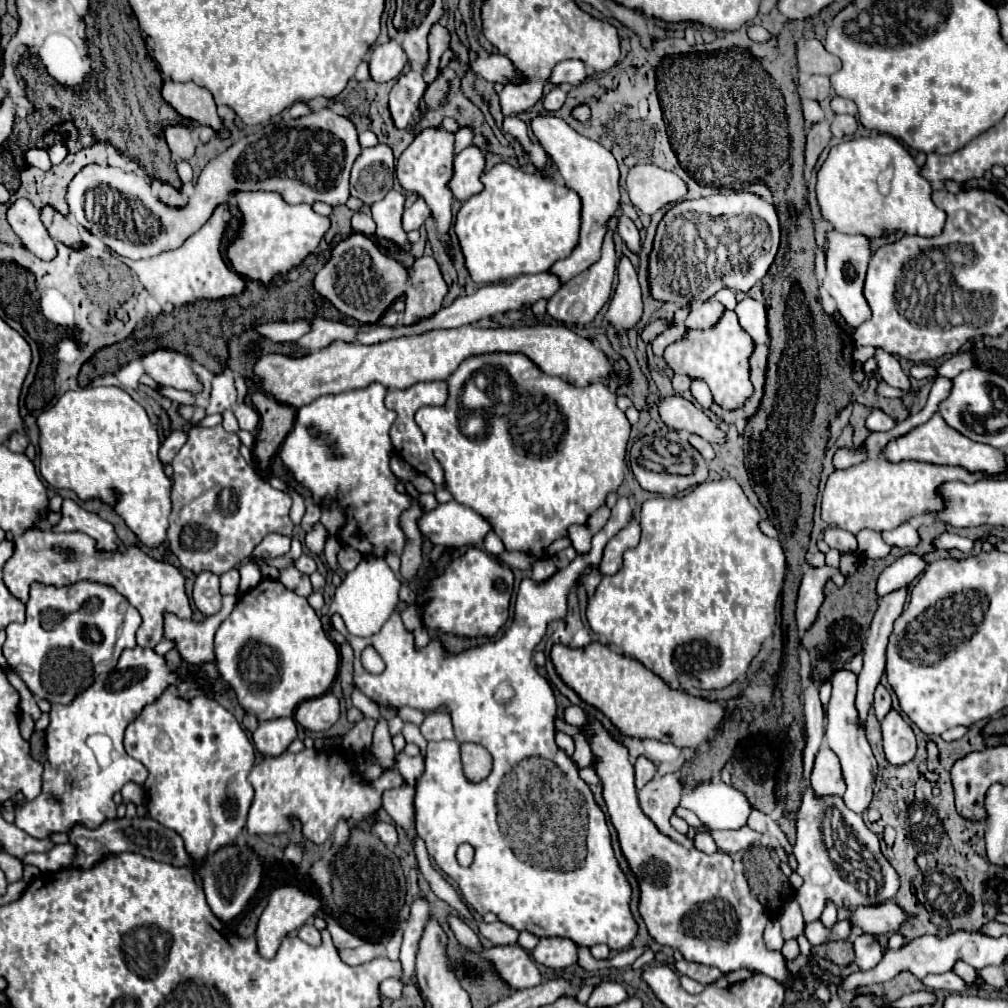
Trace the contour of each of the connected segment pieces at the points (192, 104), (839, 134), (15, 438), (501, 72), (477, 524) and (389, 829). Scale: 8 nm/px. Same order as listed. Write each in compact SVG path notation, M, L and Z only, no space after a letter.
M165 82L163 98L169 106L173 106L183 118L197 122L199 126L211 126L219 138L229 138L229 128L217 114L217 106L213 94L207 88L201 88L193 82Z
M839 114L839 116L835 116L835 120L831 122L831 130L833 130L833 136L835 138L847 138L847 136L851 136L851 134L855 134L855 130L857 130L857 120L853 118L853 116L849 116L849 114Z
M15 432L15 434L9 436L9 444L7 446L9 446L11 452L25 452L27 444L29 444L27 436L23 432Z
M491 54L491 56L477 56L471 62L471 68L477 76L489 80L489 82L521 82L523 76L517 72L513 62L501 54Z
M455 500L439 504L431 512L425 512L417 520L417 526L431 544L453 548L479 546L491 530L485 518Z
M373 822L373 832L387 844L387 846L395 846L397 844L397 830L393 824L385 824L385 822Z

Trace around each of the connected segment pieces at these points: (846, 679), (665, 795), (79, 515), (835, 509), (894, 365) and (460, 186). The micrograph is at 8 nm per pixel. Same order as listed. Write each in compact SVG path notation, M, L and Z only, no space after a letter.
M849 670L835 672L833 676L833 694L827 710L827 746L839 756L843 778L847 782L847 792L843 794L843 800L847 808L851 808L857 814L863 814L873 798L873 786L877 776L877 762L871 752L871 746L865 738L865 726L859 722L859 712L855 710L855 674Z
M657 774L645 788L639 790L639 804L641 804L641 810L659 828L661 834L665 834L671 840L689 848L691 842L687 840L687 836L679 834L669 824L673 810L679 806L681 792L683 792L683 786L681 786L681 780L677 774L665 774L665 776Z
M63 500L63 508L61 508L61 522L59 526L55 526L55 532L83 532L87 536L91 536L95 540L95 548L99 552L117 552L121 550L121 540L115 534L115 528L99 518L95 512L87 512L85 508L81 508L77 502L73 500Z
M869 458L847 470L833 472L823 490L821 518L841 530L857 534L865 528L885 532L899 524L941 510L941 498L937 496L939 484L947 480L975 482L987 478L985 474L969 474L957 466L935 466L927 462L889 462L881 458Z
M877 348L877 354L875 354L875 360L879 364L879 374L881 378L889 384L889 386L895 386L899 390L905 390L905 392L911 392L913 386L911 386L911 380L909 376L903 372L903 368L899 366L897 358L883 352L881 348Z
M469 146L461 154L457 154L453 160L453 178L447 184L453 192L453 198L465 202L467 198L479 194L483 190L483 184L479 180L483 168L485 168L485 158L479 148Z

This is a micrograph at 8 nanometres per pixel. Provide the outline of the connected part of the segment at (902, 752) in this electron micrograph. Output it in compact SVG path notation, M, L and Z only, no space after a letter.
M891 710L881 722L881 730L883 730L883 750L889 764L903 766L911 762L917 752L917 740L911 726L903 720L903 716Z

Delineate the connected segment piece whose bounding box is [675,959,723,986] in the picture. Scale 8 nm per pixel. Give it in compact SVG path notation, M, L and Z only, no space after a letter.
M684 959L675 962L676 970L681 975L691 976L697 982L701 982L703 986L715 982L717 978L723 976L723 972L719 968L713 966L705 966L695 962L688 962Z

